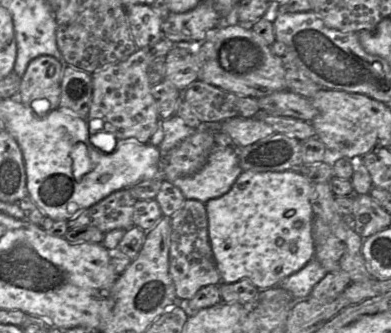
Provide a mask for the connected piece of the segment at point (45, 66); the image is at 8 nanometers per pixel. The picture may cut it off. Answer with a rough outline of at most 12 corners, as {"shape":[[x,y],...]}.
{"shape":[[31,60],[19,101],[37,118],[60,107],[63,65]]}

